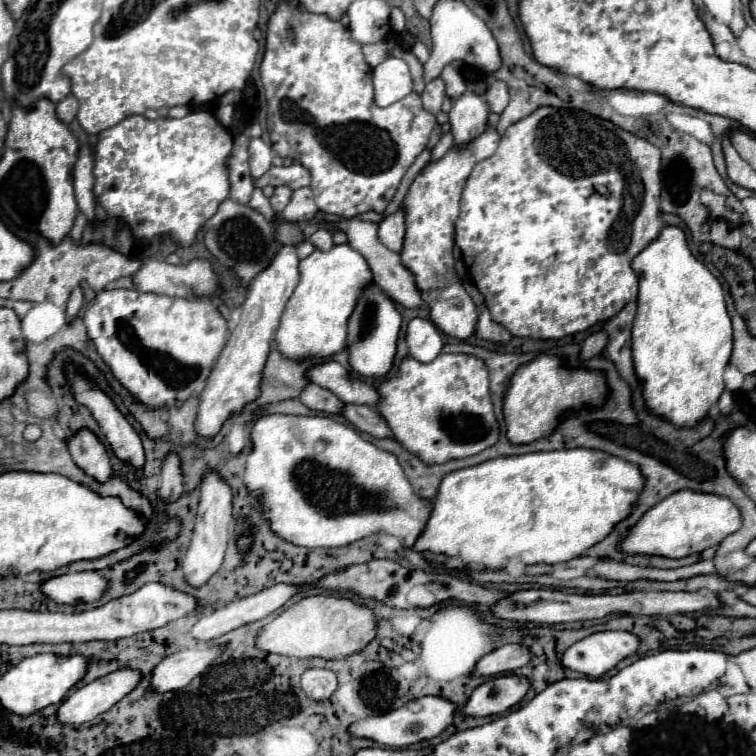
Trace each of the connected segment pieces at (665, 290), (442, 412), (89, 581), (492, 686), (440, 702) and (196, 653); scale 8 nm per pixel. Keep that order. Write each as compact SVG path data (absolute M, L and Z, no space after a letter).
M670 225L670 227L664 227L662 233L658 235L658 239L652 241L652 243L634 259L632 269L636 271L636 275L640 275L640 293L638 293L637 299L636 319L634 319L632 327L631 350L632 359L634 361L634 371L636 371L636 377L638 377L640 383L642 383L642 397L644 397L646 409L648 409L652 415L658 415L658 417L670 421L674 427L696 427L696 425L708 415L708 411L718 403L718 399L720 399L720 395L722 395L722 391L724 391L722 375L724 375L724 369L726 369L726 365L728 365L728 361L730 361L733 346L733 330L731 318L728 317L726 308L725 290L722 288L722 285L720 285L720 281L690 253L682 229L672 227L672 225Z
M440 353L432 363L420 363L412 357L406 357L400 363L398 377L380 383L378 393L382 401L378 403L376 409L384 415L396 441L410 453L416 453L424 463L444 463L450 459L476 455L492 447L500 437L500 427L494 417L488 393L488 369L484 361L474 355Z
M80 571L80 573L66 573L52 579L46 579L40 589L46 597L54 603L94 603L106 591L108 581L100 571Z
M516 675L494 677L474 689L466 705L462 707L464 715L470 717L488 717L504 713L522 701L528 691L528 681Z
M420 697L414 701L408 701L404 707L390 711L386 715L372 715L366 719L360 719L348 727L348 733L354 737L364 737L370 741L378 741L380 745L388 747L408 747L412 743L432 739L440 735L450 723L452 723L452 713L456 705L442 699L442 697Z
M210 647L186 649L164 657L164 661L158 663L152 671L150 689L154 689L156 693L168 693L186 687L196 675L204 673L220 653L222 647Z

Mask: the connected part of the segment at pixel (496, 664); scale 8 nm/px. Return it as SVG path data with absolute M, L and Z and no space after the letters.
M504 645L500 649L494 649L492 653L484 655L472 675L474 677L492 677L492 675L502 675L508 671L514 671L518 667L524 667L530 661L528 649L522 645Z

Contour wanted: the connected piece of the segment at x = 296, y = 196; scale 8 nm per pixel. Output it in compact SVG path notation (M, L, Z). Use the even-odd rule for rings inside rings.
M302 187L292 193L292 199L280 213L280 219L288 221L288 223L308 223L316 215L316 211L318 211L318 207L314 203L312 189Z

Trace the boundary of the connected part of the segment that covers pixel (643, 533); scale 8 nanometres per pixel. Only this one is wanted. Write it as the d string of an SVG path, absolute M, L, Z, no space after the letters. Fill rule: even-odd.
M682 489L650 507L638 519L638 523L620 537L616 547L620 553L628 555L658 555L668 559L682 559L688 555L698 555L708 547L716 547L724 537L738 531L740 525L740 513L730 499Z

